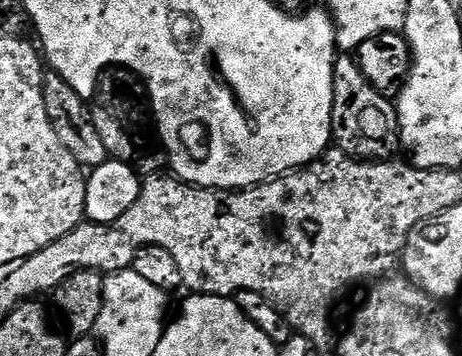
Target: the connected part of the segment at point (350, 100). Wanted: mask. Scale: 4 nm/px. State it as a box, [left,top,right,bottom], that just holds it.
[332,54,402,160]

